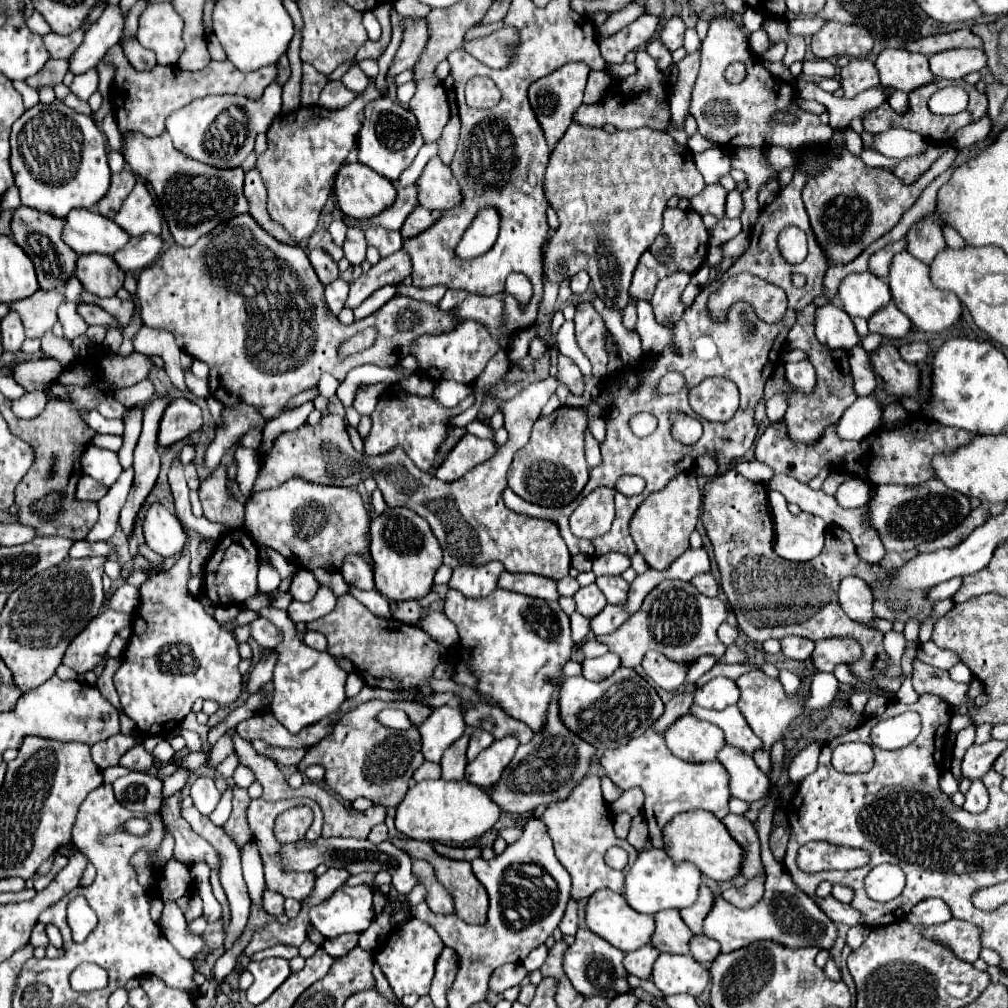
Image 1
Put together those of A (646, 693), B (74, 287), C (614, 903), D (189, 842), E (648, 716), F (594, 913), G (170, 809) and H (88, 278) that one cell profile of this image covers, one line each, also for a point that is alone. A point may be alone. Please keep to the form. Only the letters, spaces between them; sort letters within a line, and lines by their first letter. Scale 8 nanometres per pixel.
A E
B
C F
D G
H

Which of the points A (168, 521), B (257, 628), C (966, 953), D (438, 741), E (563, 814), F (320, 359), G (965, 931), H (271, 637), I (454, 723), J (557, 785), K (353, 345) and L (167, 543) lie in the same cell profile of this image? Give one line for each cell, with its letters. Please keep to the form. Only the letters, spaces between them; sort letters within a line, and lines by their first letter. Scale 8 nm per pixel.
A L
B H
C G
D I
E
F
J
K

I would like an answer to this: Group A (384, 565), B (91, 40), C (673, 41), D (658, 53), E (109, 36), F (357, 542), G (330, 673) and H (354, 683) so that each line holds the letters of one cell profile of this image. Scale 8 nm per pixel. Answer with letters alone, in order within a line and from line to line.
A
B E
C
D
F
G
H

